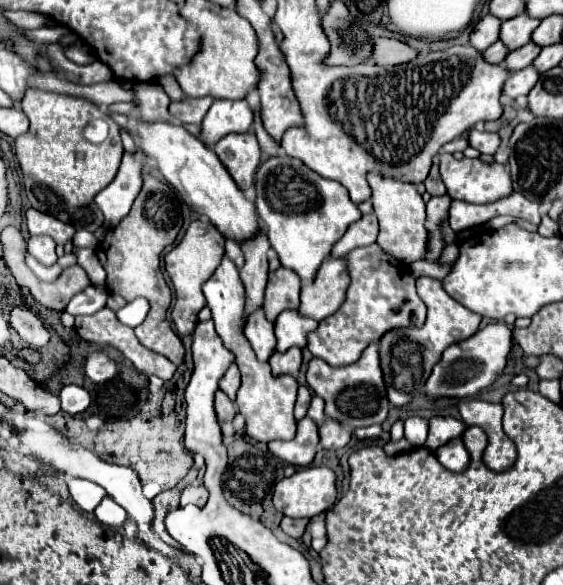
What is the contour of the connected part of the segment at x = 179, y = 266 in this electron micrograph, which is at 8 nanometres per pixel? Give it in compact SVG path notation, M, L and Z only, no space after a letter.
M198 219L190 223L182 241L170 253L164 255L164 269L168 271L174 291L176 291L176 303L172 307L172 321L180 337L194 333L194 327L198 323L198 311L206 305L204 295L202 295L202 285L204 281L210 279L214 269L220 265L222 253L224 253L224 237L216 231L212 223L208 223L206 219Z

